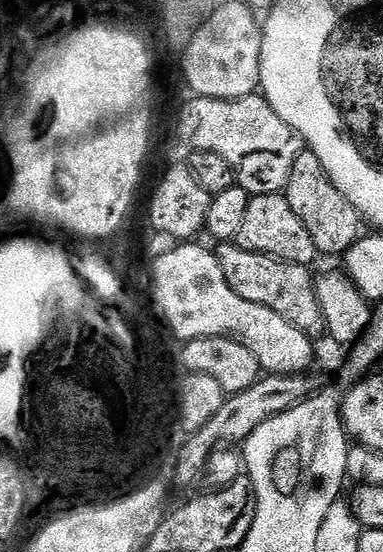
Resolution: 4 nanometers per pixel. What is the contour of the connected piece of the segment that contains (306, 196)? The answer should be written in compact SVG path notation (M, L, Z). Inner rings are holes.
M311 150L301 151L300 157L294 162L286 195L290 202L290 210L298 214L298 222L302 222L302 226L306 226L306 231L310 233L310 238L314 238L314 246L321 257L343 257L362 238L362 217L359 210L350 206L350 202L340 193L338 186L334 186L322 162L318 162Z

